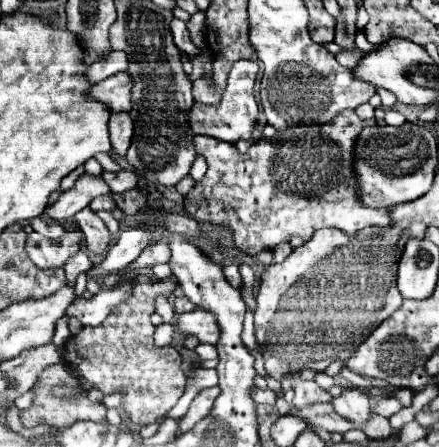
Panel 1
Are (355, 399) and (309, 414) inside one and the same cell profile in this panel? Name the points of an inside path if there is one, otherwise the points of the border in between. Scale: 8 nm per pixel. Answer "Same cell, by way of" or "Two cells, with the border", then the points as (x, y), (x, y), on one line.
Two cells, with the border (330, 402), (333, 405), (335, 412), (337, 412), (337, 414), (340, 414), (343, 418), (346, 418), (349, 422), (352, 422), (355, 428)

